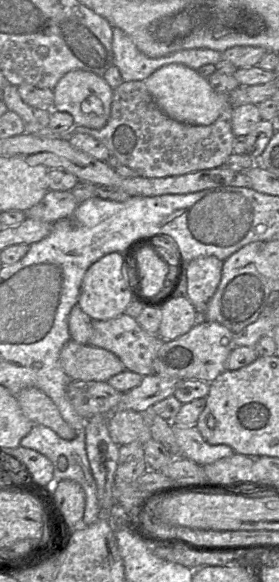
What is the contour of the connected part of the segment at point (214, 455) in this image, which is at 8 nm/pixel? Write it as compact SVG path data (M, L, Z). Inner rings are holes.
M172 423L172 430L181 451L181 457L199 465L211 464L221 458L230 457L235 451L228 445L210 445L194 426L178 426Z

